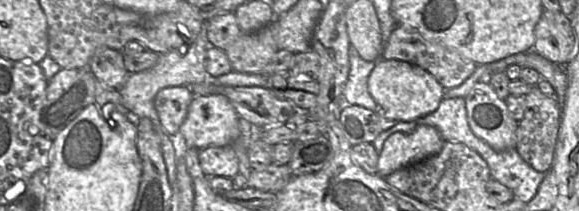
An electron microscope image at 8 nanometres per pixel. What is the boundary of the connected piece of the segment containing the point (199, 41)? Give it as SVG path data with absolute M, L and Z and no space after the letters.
M206 23L196 38L196 40L182 51L172 51L159 55L159 60L152 68L129 74L123 86L118 90L122 99L123 105L134 115L140 118L148 118L152 122L156 133L160 138L162 155L164 158L167 177L171 188L177 188L177 171L176 157L173 144L170 136L163 130L160 125L159 117L155 109L154 100L158 92L168 87L189 86L193 84L201 84L212 80L207 74L204 67L206 52L209 48L209 41L206 32Z

